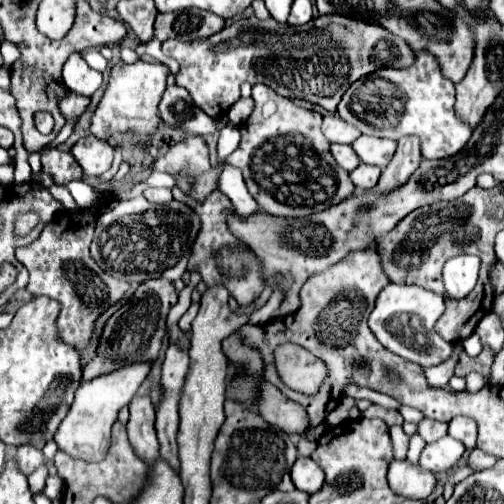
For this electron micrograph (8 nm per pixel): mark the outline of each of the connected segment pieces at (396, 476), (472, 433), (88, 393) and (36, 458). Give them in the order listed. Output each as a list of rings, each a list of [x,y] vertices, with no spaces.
[[[392,459],[388,467],[388,483],[392,491],[410,499],[426,499],[434,491],[434,473],[410,463],[408,459]]]
[[[456,417],[448,423],[448,435],[454,439],[460,439],[466,449],[474,449],[476,447],[476,421],[468,419],[468,417]]]
[[[134,361],[106,375],[98,375],[92,381],[84,381],[76,391],[76,399],[66,419],[60,423],[54,435],[54,441],[58,443],[58,447],[70,453],[72,457],[78,457],[84,461],[104,459],[110,447],[110,429],[118,417],[118,411],[130,403],[130,399],[136,395],[140,383],[146,379],[150,369],[152,369],[150,361]]]
[[[24,443],[16,447],[16,461],[18,461],[18,467],[28,475],[42,463],[42,451],[32,443]]]

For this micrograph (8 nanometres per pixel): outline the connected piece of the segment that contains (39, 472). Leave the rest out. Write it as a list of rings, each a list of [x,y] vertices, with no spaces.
[[[42,463],[42,465],[30,475],[30,489],[32,489],[34,493],[40,493],[42,487],[44,487],[46,477],[48,477],[48,467],[46,467],[46,463]]]

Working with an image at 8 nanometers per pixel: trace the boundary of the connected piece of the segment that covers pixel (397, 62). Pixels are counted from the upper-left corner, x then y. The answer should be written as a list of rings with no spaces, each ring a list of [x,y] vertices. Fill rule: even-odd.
[[[250,15],[228,23],[220,33],[204,39],[194,39],[194,41],[166,39],[162,43],[162,51],[180,63],[180,73],[176,75],[176,83],[184,87],[192,95],[194,103],[212,119],[226,115],[228,109],[240,99],[240,85],[244,81],[264,83],[272,87],[280,97],[304,99],[334,113],[346,89],[360,77],[382,67],[408,67],[414,61],[414,53],[408,47],[408,43],[404,43],[404,39],[392,35],[390,31],[374,23],[364,23],[360,19],[350,19],[342,15],[336,17],[322,15],[300,27],[288,23],[282,25],[272,17],[258,19],[256,15]]]

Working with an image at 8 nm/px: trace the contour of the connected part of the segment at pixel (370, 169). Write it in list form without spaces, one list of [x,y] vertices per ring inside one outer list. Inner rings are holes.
[[[358,165],[352,173],[350,173],[350,179],[356,187],[360,189],[372,189],[376,183],[378,183],[378,177],[380,177],[380,169],[374,167],[374,165]]]

